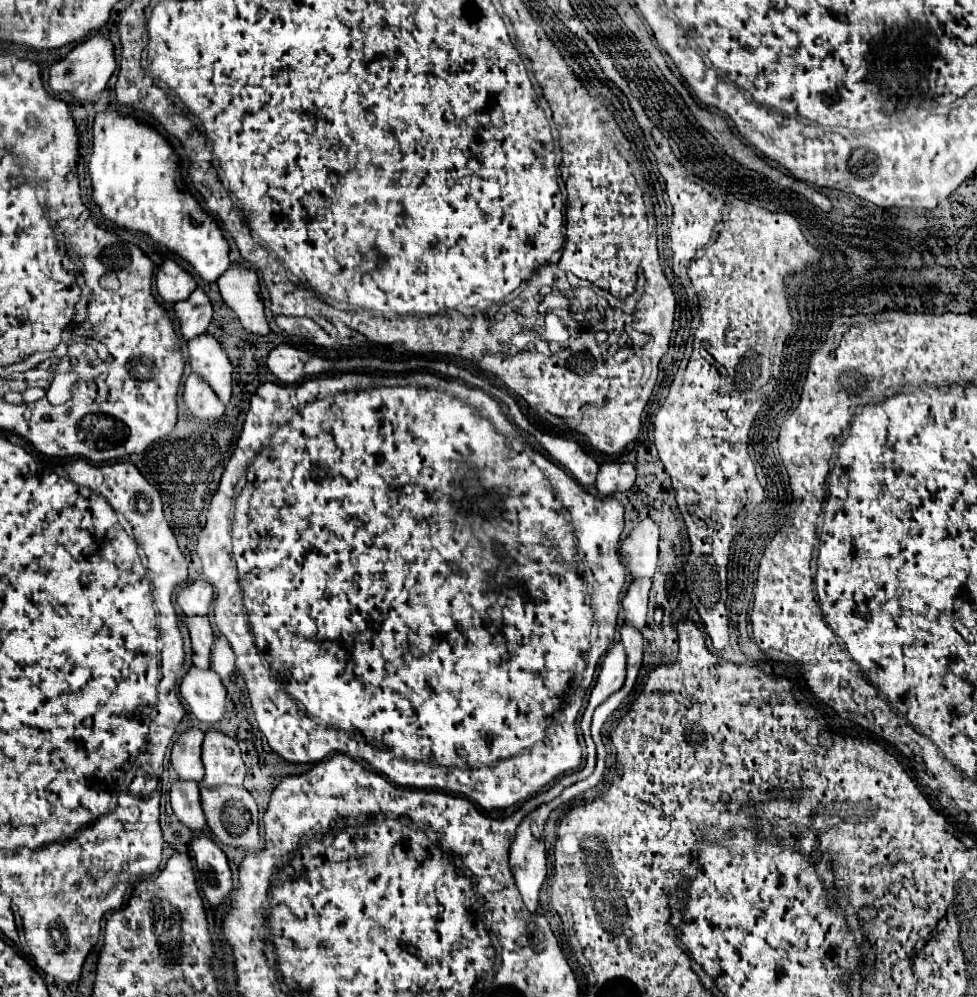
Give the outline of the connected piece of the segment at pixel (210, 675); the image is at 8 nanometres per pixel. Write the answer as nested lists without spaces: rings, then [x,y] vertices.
[[[192,667],[180,683],[180,695],[202,725],[216,729],[224,719],[226,689],[212,669],[200,671]]]

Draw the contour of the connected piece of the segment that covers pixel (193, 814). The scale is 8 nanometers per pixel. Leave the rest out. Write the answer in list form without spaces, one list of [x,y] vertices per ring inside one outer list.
[[[178,781],[172,785],[172,791],[170,791],[170,803],[172,803],[174,815],[192,833],[200,833],[206,825],[198,791],[200,787],[194,781]]]

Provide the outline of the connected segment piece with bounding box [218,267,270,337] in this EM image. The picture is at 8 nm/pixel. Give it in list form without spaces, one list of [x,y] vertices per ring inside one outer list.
[[[230,267],[218,279],[218,287],[224,303],[238,315],[246,331],[250,331],[256,337],[268,335],[270,329],[260,299],[260,283],[254,271],[242,267]]]

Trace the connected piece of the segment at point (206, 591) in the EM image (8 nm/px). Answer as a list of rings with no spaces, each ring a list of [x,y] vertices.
[[[194,581],[178,593],[178,605],[188,617],[208,617],[210,605],[214,601],[212,585],[206,581]]]

